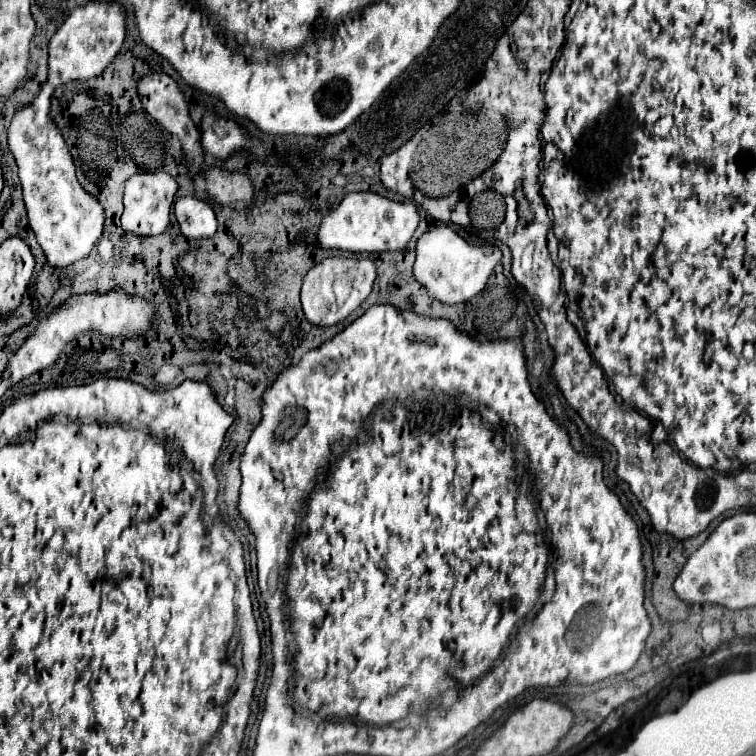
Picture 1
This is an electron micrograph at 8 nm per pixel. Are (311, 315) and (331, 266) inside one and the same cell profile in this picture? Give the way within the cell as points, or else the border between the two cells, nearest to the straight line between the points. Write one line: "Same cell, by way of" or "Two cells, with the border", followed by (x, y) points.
Same cell, by way of (327, 293)

